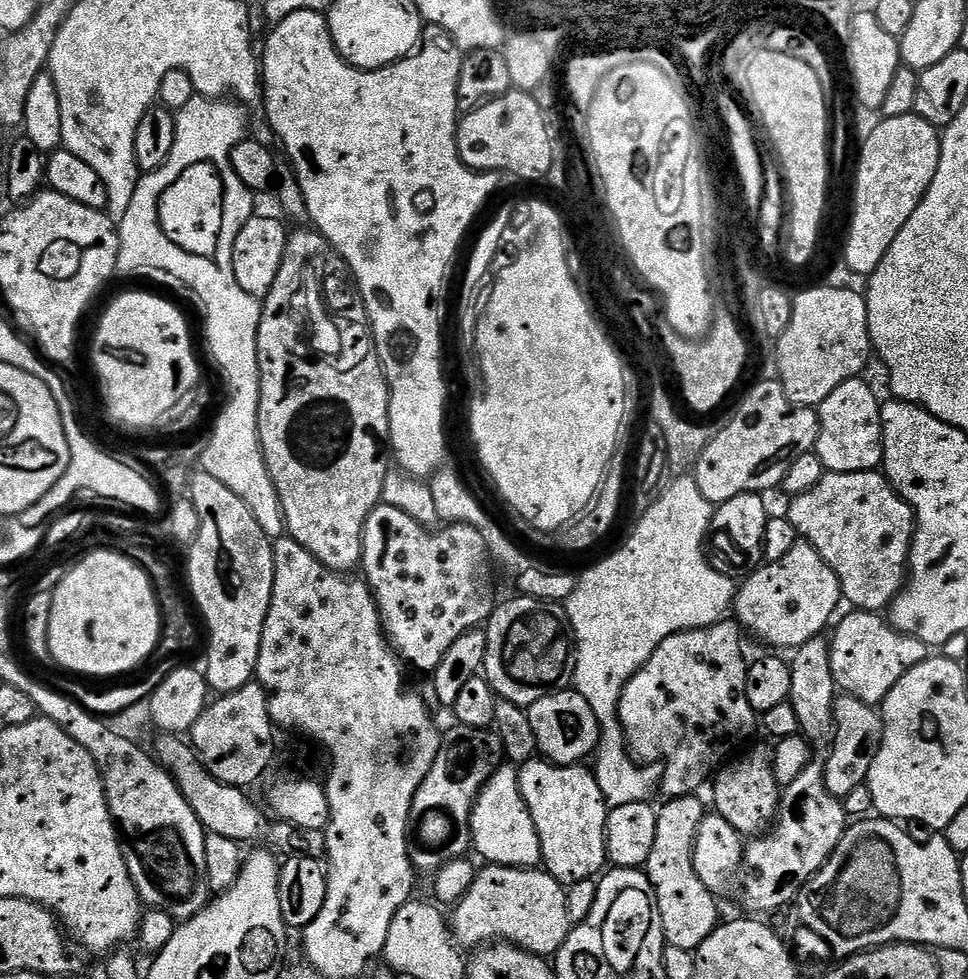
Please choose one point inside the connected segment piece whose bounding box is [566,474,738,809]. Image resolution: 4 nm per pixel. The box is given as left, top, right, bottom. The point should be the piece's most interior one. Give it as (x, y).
(659, 582)

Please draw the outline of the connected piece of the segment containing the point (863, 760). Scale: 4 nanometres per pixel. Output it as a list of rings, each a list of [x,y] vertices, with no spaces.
[[[847,694],[837,695],[834,718],[836,734],[832,742],[832,753],[824,761],[824,777],[826,790],[843,798],[850,794],[850,790],[854,790],[854,786],[867,781],[870,766],[874,766],[874,758],[884,737],[884,722],[881,713],[873,705]]]

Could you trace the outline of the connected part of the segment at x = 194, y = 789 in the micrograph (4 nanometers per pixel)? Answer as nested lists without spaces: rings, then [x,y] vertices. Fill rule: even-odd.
[[[172,734],[157,735],[154,755],[158,763],[172,775],[180,793],[190,802],[190,810],[198,814],[198,822],[202,822],[205,833],[222,834],[222,838],[230,838],[241,846],[267,846],[277,857],[309,856],[318,861],[325,859],[324,832],[318,830],[302,830],[298,826],[288,824],[284,820],[263,820],[256,809],[254,801],[248,797],[249,793],[242,788],[235,788],[229,784],[221,784],[213,776],[209,776],[200,761],[200,756],[191,743],[182,741]]]

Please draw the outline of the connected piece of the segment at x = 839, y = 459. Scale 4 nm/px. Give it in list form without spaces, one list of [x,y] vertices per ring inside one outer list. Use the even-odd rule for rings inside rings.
[[[864,378],[847,380],[842,382],[842,386],[838,386],[838,390],[834,390],[834,394],[830,394],[830,398],[826,398],[818,405],[818,415],[820,417],[820,433],[818,434],[818,442],[815,446],[815,454],[822,462],[822,466],[829,472],[874,472],[883,465],[884,462],[884,443],[882,442],[882,414],[880,413],[881,397],[876,397],[876,392],[870,385],[864,381]]]

